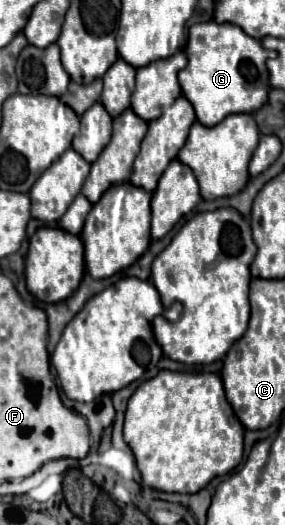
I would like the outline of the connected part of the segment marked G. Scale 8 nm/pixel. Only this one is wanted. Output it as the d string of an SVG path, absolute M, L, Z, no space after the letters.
M197 23L189 27L189 41L185 47L189 59L187 67L179 71L179 85L183 95L191 99L197 121L211 127L223 121L227 115L247 111L253 113L265 105L269 93L267 75L267 51L261 43L249 37L241 27L233 23Z

